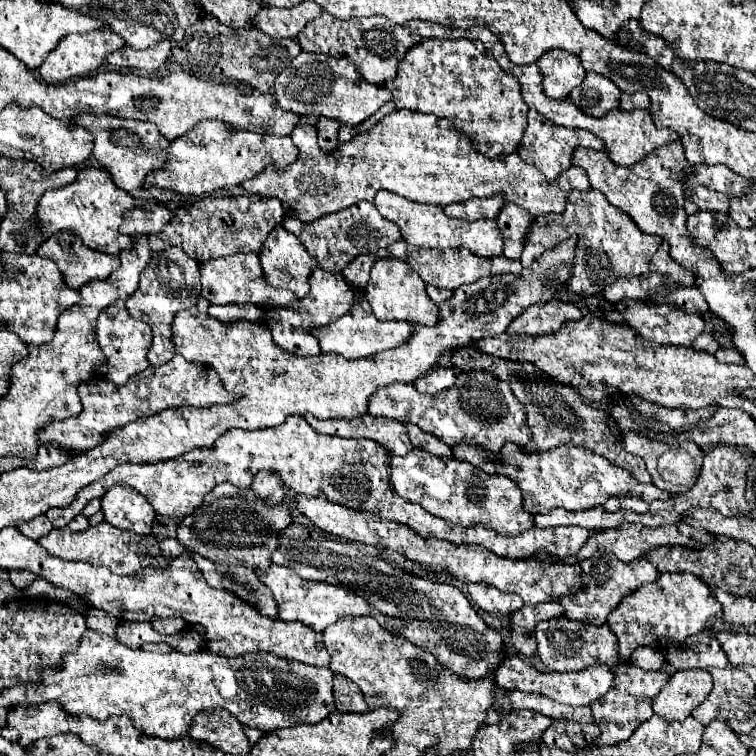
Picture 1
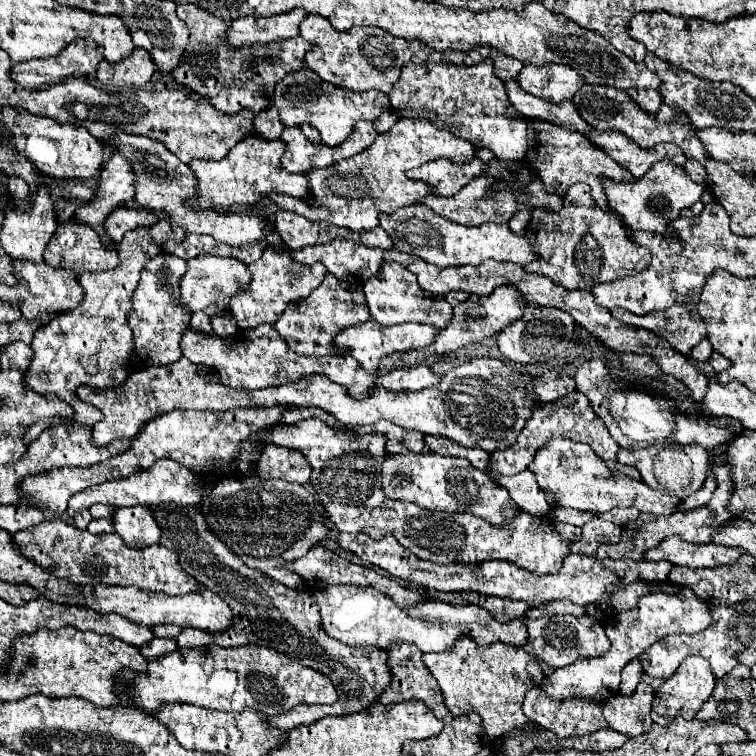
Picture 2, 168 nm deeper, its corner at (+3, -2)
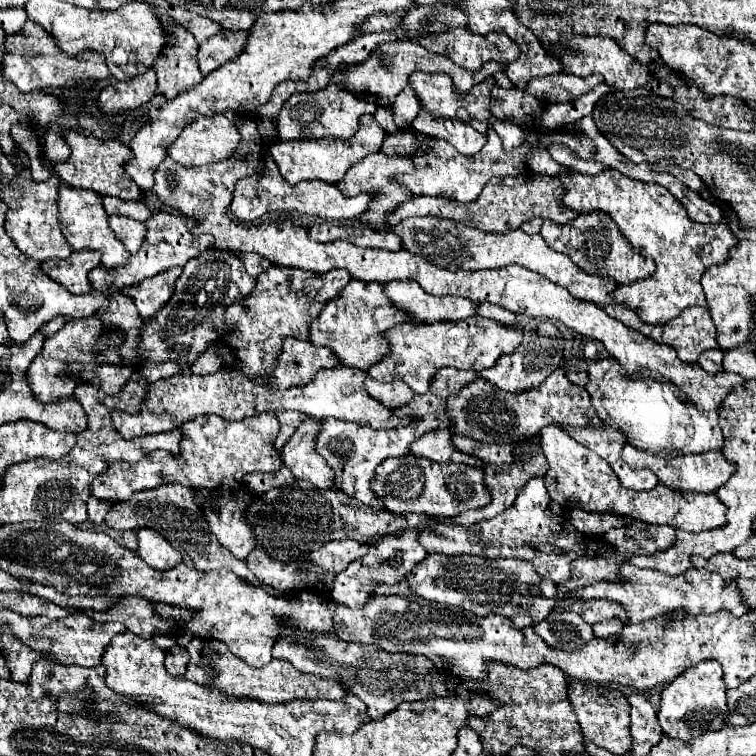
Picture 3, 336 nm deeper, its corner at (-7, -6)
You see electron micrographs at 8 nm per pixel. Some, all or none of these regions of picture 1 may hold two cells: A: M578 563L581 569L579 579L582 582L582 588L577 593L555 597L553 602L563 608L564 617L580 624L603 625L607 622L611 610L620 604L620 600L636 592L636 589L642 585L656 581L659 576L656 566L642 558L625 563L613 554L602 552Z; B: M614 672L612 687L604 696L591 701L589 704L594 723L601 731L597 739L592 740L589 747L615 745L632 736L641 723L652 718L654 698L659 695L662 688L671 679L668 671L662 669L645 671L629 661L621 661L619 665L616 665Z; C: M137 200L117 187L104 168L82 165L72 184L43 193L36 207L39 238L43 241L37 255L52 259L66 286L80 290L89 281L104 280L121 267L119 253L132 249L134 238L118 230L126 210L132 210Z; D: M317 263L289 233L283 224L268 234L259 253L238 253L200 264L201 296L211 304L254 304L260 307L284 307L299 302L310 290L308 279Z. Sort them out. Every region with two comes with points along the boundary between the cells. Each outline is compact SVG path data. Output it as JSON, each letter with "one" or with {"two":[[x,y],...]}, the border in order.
{"A":"one","B":"one","C":{"two":[[43,241],[51,235],[68,231],[75,234],[91,248],[116,256]]},"D":{"two":[[259,253],[259,260],[265,279],[274,286],[291,290],[298,300]]}}

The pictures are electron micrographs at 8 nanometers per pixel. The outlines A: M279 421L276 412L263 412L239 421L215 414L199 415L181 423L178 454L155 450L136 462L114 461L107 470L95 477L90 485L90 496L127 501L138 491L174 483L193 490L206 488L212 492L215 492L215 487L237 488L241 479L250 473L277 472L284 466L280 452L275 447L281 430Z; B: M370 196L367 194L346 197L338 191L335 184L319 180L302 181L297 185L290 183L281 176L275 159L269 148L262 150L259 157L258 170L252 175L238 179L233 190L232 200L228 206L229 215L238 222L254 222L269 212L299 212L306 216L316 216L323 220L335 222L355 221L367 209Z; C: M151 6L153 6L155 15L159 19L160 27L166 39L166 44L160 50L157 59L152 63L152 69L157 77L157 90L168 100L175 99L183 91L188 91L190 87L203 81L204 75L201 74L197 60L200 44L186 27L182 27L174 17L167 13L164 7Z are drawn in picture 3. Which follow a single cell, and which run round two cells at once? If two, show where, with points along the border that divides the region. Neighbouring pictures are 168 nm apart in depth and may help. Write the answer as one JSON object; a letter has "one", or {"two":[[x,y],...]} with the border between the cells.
{"A":"one","B":"one","C":"one"}

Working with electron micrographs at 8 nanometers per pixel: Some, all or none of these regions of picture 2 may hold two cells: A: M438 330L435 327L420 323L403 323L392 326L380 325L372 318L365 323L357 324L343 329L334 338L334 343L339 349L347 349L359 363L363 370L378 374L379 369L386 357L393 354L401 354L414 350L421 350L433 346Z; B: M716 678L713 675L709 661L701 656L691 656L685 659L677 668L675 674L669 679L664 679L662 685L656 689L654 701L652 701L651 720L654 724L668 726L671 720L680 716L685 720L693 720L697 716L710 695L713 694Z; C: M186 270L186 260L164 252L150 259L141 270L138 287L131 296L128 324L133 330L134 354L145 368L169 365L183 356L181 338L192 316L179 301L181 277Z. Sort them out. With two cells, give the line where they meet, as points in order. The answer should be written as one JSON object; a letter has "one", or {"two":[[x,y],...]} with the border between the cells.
{"A":"one","B":"one","C":"one"}

